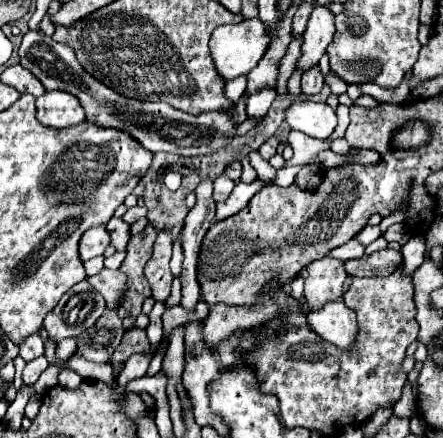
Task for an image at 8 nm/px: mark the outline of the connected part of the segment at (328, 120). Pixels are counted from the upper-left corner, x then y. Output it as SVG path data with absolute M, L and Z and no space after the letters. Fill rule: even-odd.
M294 101L286 109L286 121L296 131L324 139L330 137L336 127L336 113L328 103Z

